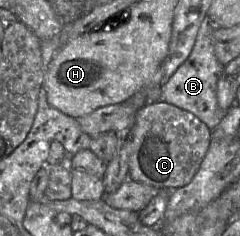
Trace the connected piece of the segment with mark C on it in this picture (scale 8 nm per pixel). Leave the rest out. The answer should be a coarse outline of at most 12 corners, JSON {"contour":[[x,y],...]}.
{"contour":[[158,101],[137,112],[129,179],[188,184],[211,130]]}

